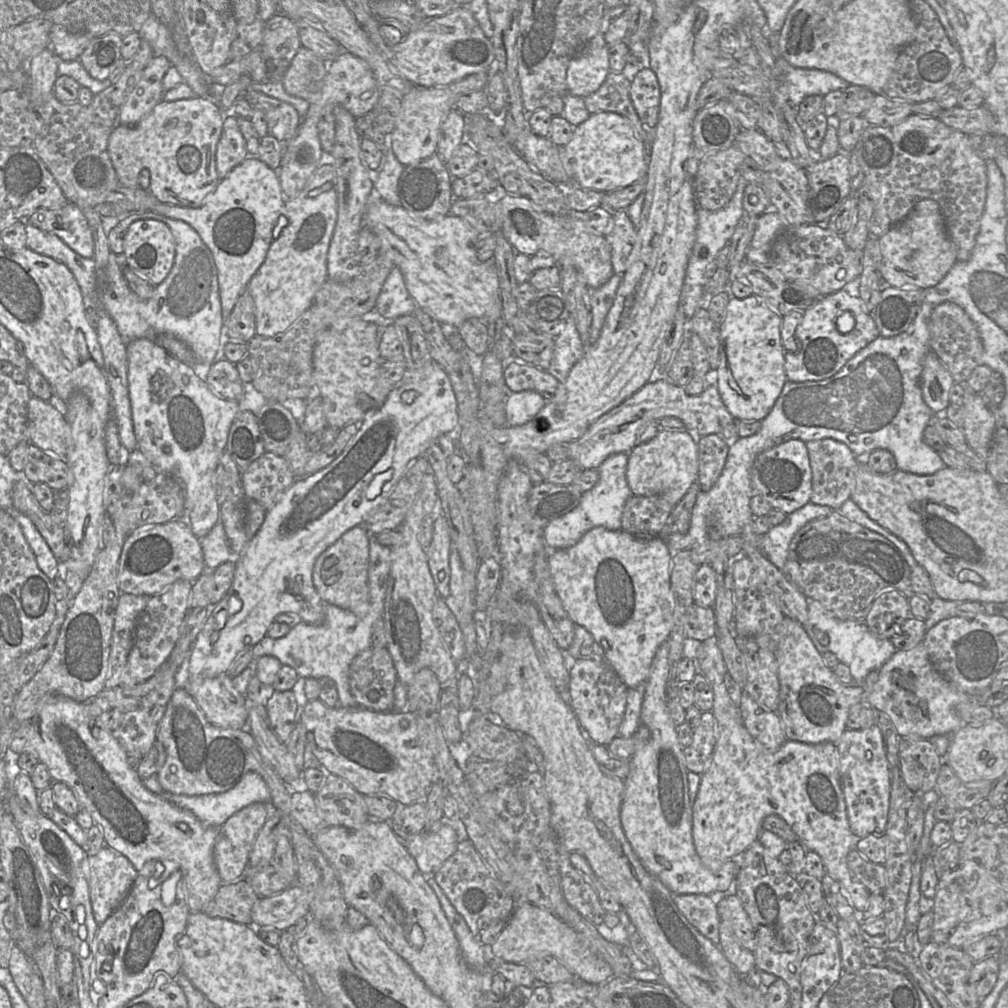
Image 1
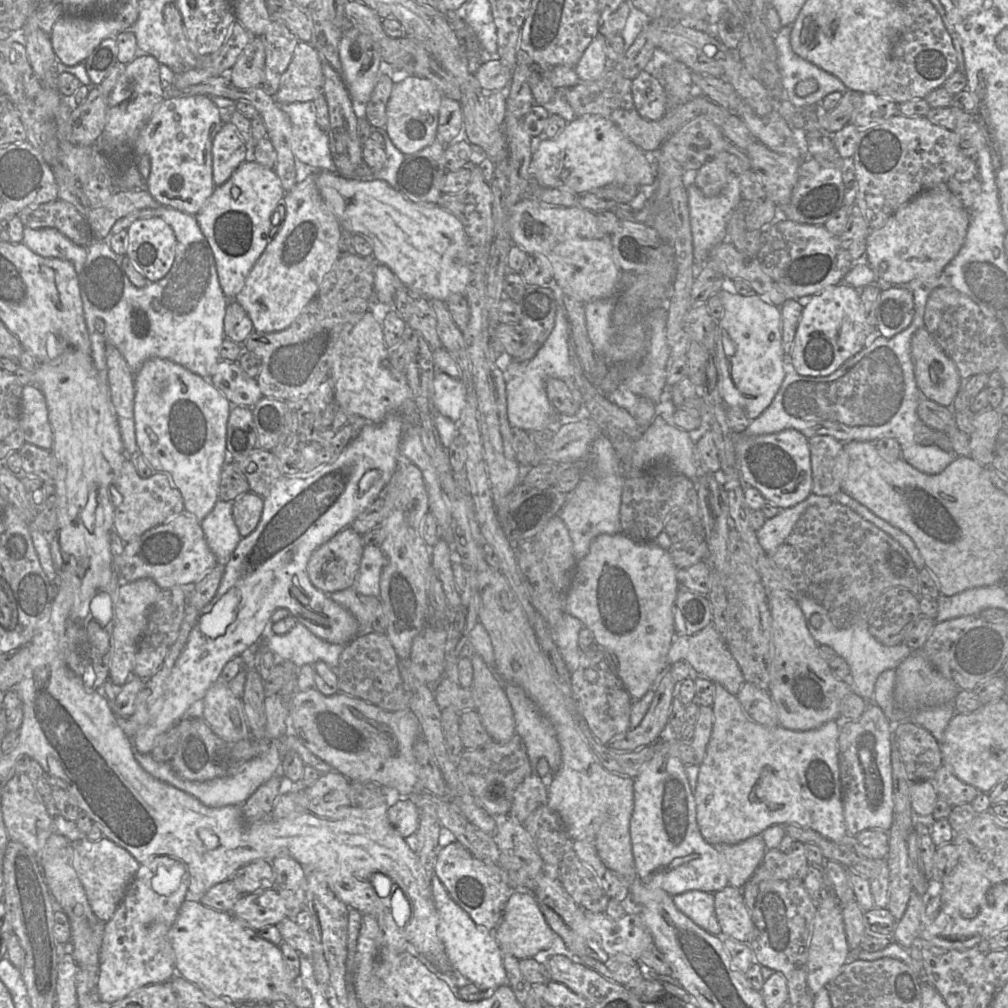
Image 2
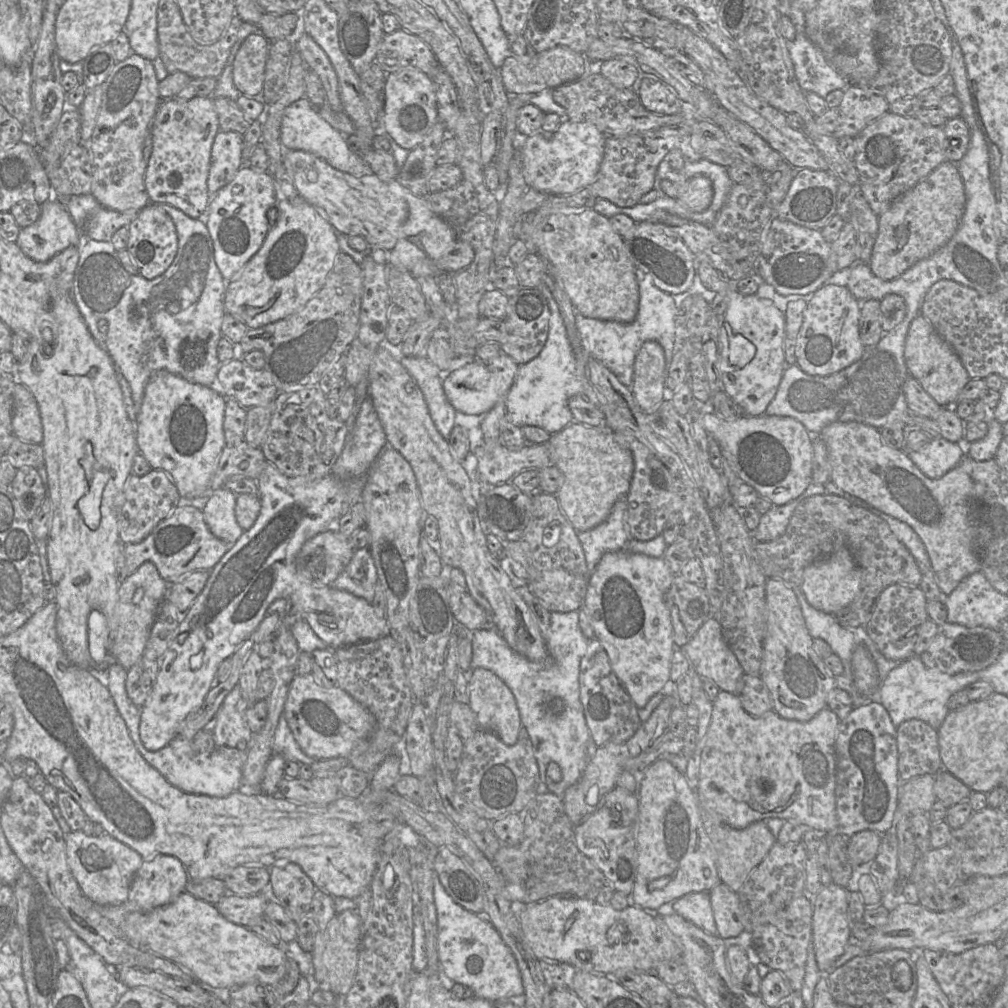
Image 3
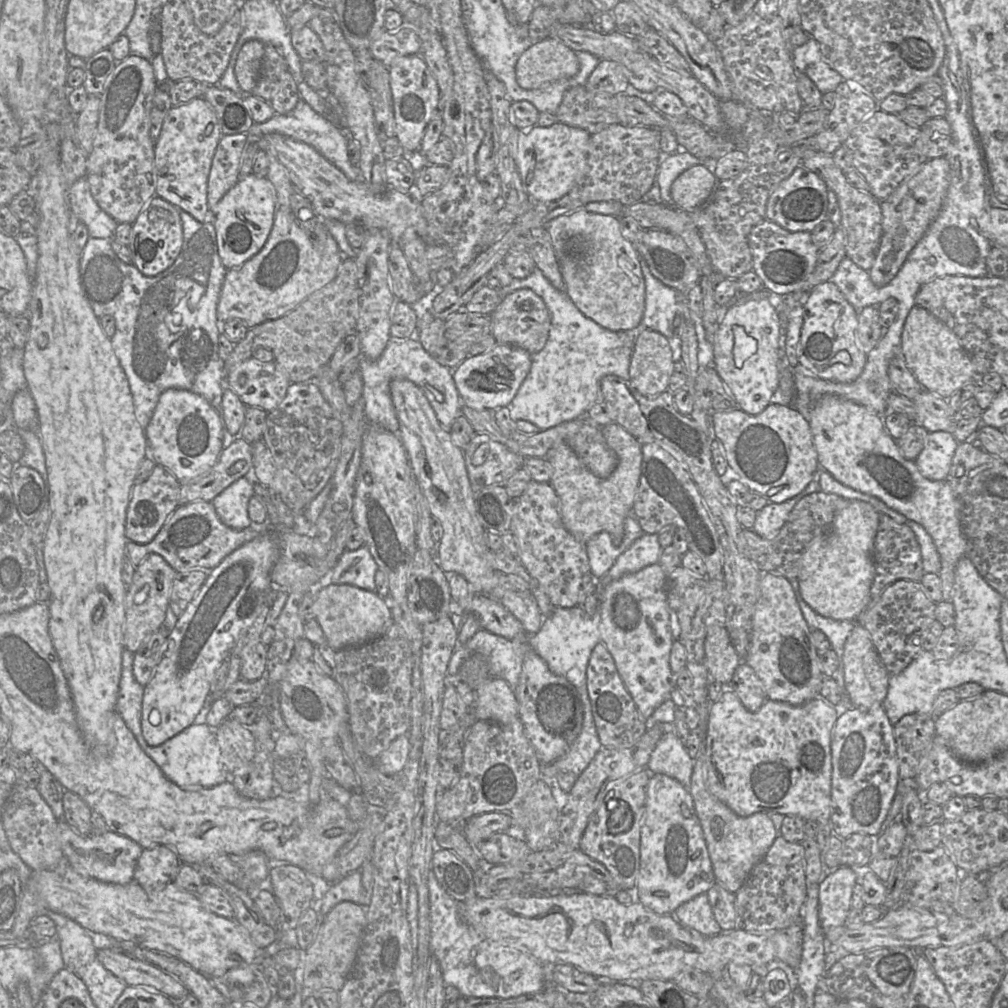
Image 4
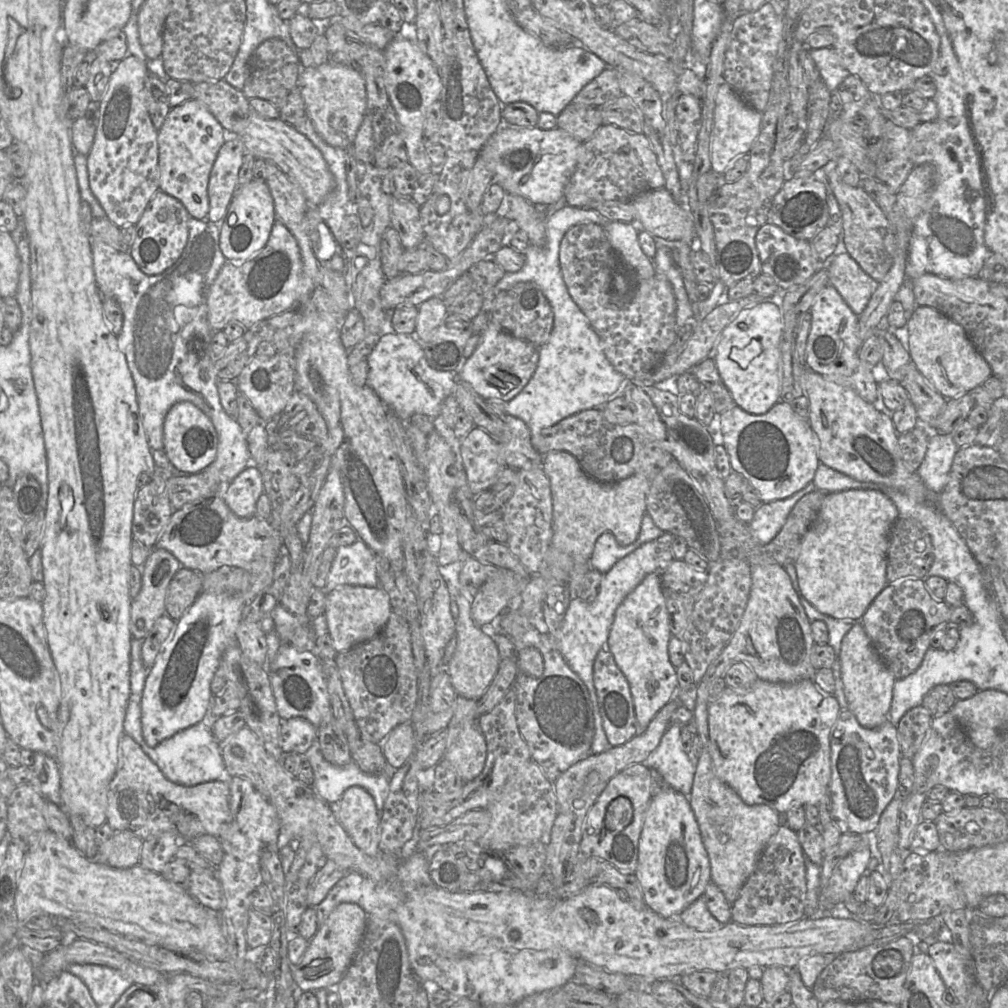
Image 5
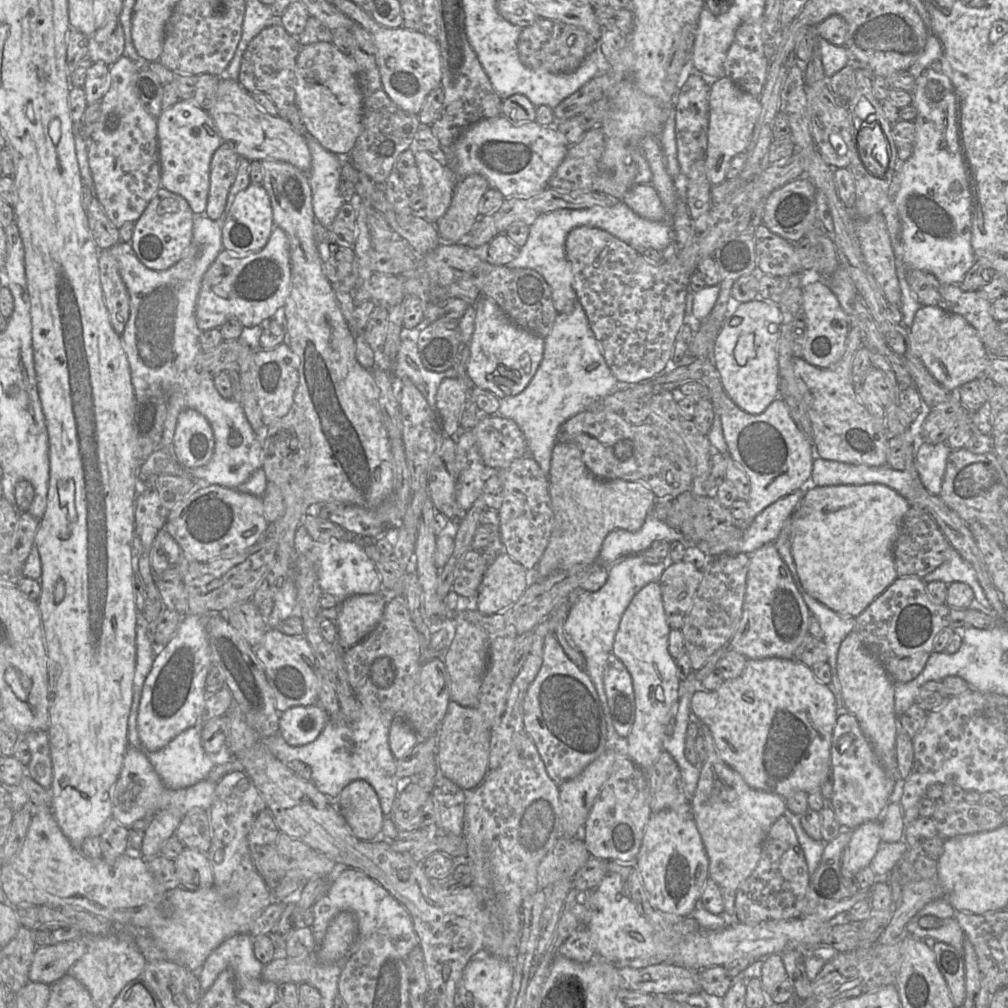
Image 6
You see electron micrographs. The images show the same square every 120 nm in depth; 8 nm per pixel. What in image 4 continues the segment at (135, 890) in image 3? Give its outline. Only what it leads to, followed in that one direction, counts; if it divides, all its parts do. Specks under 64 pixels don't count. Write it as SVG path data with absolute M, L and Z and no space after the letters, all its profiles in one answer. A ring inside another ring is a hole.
M165 845L144 849L134 872L134 880L142 887L160 887L173 882L181 861L177 854Z

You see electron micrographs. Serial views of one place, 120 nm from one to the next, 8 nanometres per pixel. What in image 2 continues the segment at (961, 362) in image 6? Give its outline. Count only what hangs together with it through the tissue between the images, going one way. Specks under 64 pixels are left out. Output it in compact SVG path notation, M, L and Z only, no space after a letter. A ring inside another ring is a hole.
M925 327L911 339L914 375L921 396L941 406L951 407L964 381L955 363L937 344Z

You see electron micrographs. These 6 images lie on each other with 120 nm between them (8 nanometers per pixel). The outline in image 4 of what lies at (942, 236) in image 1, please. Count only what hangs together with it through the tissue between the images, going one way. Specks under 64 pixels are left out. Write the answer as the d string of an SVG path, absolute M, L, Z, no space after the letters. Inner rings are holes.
M933 158L908 176L886 200L881 202L882 237L875 262L869 270L875 285L885 286L898 274L909 254L938 216L949 185L950 163L948 159Z

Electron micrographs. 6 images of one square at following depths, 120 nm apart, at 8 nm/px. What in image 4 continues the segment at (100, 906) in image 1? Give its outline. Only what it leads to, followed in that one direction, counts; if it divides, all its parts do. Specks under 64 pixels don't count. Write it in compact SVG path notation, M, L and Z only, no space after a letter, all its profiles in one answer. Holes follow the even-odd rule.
M64 820L58 821L58 839L64 858L80 874L112 884L126 885L134 880L134 872L143 848L130 838L110 830L100 835L81 835Z

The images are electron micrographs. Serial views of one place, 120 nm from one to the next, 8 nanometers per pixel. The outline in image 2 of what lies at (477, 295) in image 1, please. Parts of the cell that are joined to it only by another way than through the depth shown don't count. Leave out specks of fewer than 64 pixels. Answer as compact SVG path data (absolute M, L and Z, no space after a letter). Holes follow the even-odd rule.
M324 170L317 172L315 180L321 197L339 221L343 232L368 237L373 245L375 261L388 266L400 283L429 299L445 301L451 294L464 294L472 270L458 261L458 255L469 237L455 215L435 203L417 203L408 200L398 189L384 180L347 178Z

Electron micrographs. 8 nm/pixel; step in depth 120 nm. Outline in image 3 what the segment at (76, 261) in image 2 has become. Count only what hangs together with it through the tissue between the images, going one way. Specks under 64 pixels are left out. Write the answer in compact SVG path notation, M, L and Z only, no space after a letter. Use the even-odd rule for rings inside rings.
M51 197L41 204L39 218L32 225L20 228L15 242L30 259L36 262L46 262L70 245L76 245L80 249L85 238L73 222L65 202Z

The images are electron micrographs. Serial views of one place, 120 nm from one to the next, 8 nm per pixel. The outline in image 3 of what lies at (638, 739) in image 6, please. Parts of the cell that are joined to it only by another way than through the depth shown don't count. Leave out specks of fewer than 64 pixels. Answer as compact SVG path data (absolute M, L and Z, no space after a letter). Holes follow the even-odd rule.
M627 549L607 552L591 572L582 608L596 638L606 651L611 668L638 709L645 707L654 695L675 685L670 680L671 659L675 645L666 594L675 574L663 557L656 558Z

